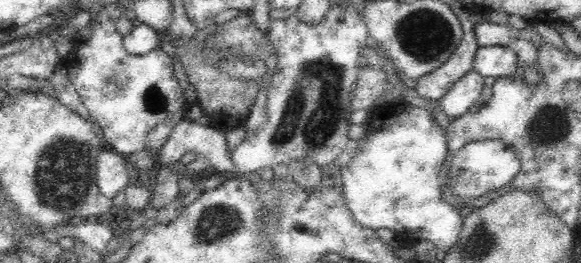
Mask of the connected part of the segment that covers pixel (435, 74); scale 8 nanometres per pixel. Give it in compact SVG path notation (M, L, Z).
M475 29L464 32L461 42L451 53L449 60L413 84L419 96L429 102L438 101L457 80L472 69L472 62L479 47Z

